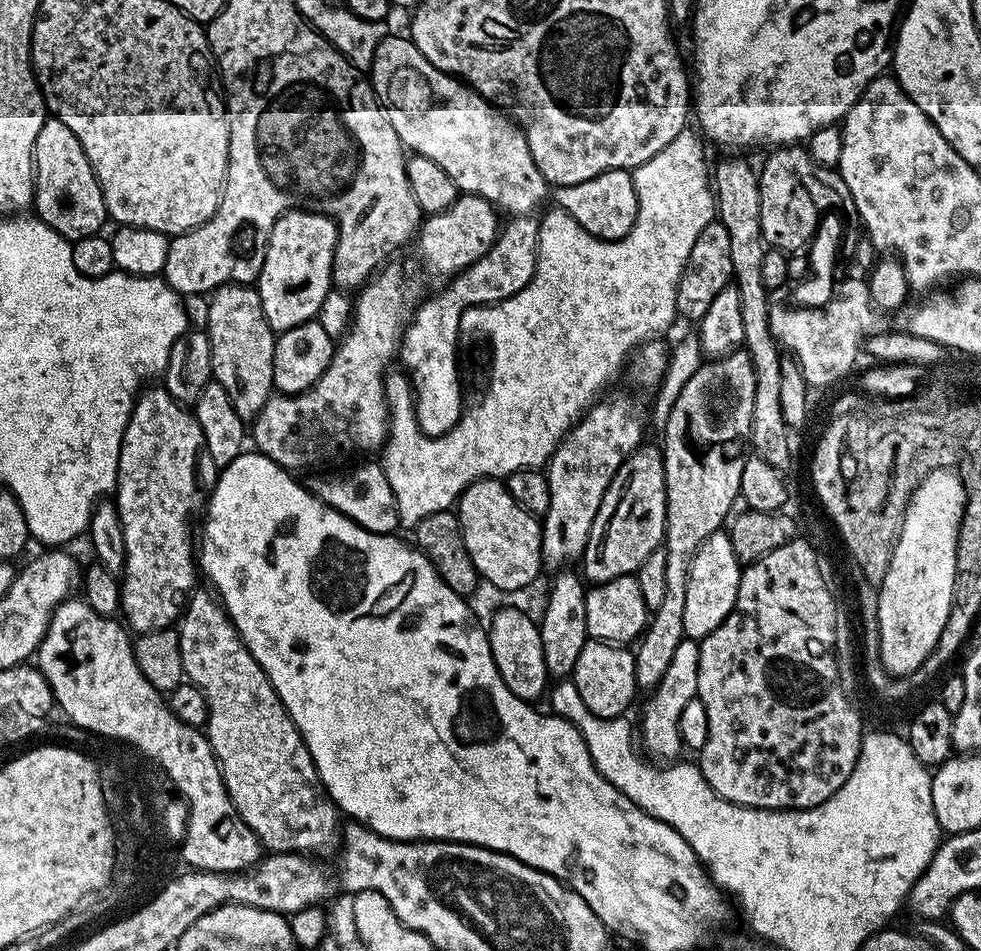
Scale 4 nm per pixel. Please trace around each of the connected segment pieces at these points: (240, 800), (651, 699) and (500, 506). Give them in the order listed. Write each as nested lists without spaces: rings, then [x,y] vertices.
[[[200,591],[191,593],[178,621],[182,666],[185,677],[200,688],[208,703],[206,735],[238,814],[254,830],[261,845],[272,852],[298,852],[316,858],[324,858],[327,852],[335,853],[342,832],[342,816],[320,781],[306,742],[278,698],[270,678],[244,645],[224,605],[211,591]]]
[[[684,639],[678,650],[674,650],[674,658],[670,666],[666,666],[666,674],[662,674],[655,688],[647,693],[648,701],[645,702],[644,713],[640,716],[640,728],[638,724],[638,740],[639,743],[640,740],[644,743],[643,751],[653,761],[672,762],[679,757],[676,755],[682,752],[678,718],[682,718],[682,709],[686,706],[686,702],[697,699],[699,653],[700,645],[697,641]]]
[[[500,478],[476,480],[462,493],[458,501],[458,515],[462,538],[466,542],[466,550],[470,550],[470,558],[478,570],[481,581],[493,584],[504,592],[516,592],[519,588],[528,588],[536,580],[542,569],[540,558],[541,521],[527,512],[508,492],[508,485]]]

